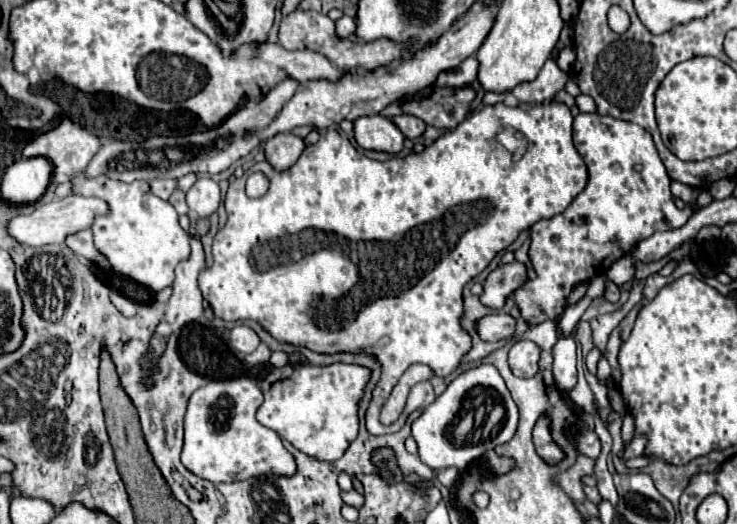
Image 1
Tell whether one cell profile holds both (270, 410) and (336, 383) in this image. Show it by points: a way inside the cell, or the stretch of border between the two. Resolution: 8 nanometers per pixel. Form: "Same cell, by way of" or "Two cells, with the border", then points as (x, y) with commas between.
Same cell, by way of (275, 402), (315, 400), (341, 389)

